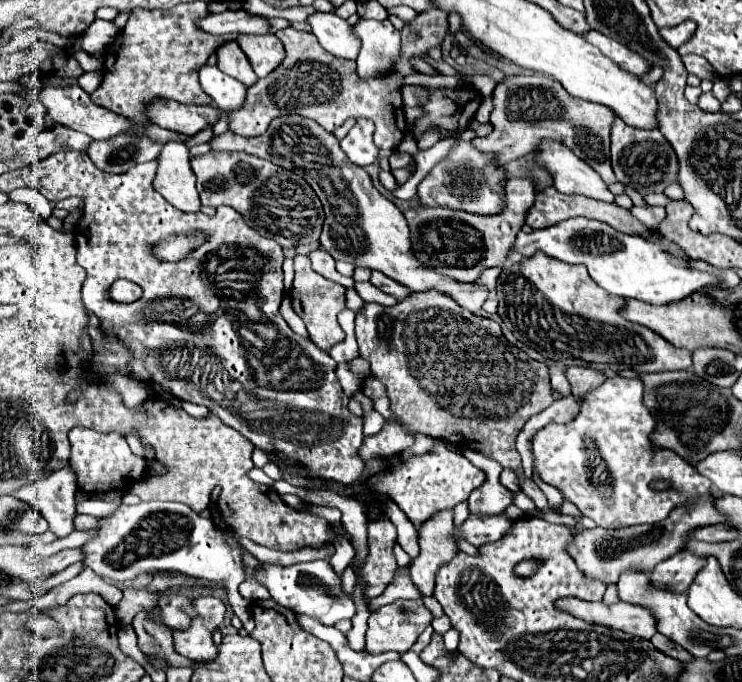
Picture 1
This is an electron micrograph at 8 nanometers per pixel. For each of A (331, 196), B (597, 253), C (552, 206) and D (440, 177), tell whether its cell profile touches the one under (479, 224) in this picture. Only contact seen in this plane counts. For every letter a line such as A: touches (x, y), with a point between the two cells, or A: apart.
A: touches (423, 264)
B: touches (515, 240)
C: touches (530, 207)
D: touches (470, 211)

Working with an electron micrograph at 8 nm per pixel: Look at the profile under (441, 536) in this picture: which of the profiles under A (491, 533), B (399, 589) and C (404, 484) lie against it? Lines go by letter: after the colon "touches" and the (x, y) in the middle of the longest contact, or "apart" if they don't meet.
A: touches (452, 536)
B: touches (415, 584)
C: touches (433, 515)

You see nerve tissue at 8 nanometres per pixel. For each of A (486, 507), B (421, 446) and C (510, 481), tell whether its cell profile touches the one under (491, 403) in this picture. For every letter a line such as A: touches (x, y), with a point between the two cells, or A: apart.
A: touches (484, 456)
B: touches (414, 440)
C: touches (512, 470)

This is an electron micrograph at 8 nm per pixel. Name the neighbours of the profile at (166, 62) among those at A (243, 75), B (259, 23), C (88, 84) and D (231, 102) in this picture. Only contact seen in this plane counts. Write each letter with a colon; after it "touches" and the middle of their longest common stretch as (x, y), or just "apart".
A: touches (222, 43)
B: touches (210, 33)
C: touches (99, 84)
D: touches (201, 84)

